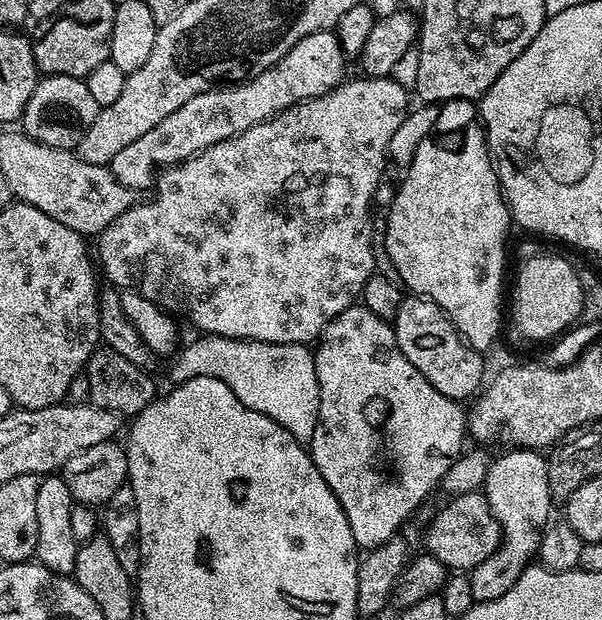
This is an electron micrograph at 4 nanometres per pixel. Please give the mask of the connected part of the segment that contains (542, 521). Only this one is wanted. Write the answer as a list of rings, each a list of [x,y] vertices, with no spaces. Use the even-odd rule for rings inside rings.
[[[512,447],[507,450],[500,458],[493,460],[488,466],[488,474],[482,486],[484,498],[490,503],[490,511],[494,519],[498,519],[500,524],[500,546],[482,563],[478,563],[470,573],[470,587],[474,590],[474,599],[478,601],[493,601],[502,599],[514,583],[523,575],[530,562],[537,556],[540,548],[540,536],[550,524],[548,516],[552,513],[554,502],[550,495],[550,483],[548,482],[548,462],[543,452],[534,449],[521,449]]]

